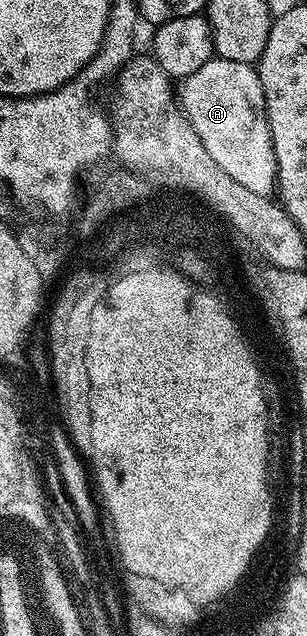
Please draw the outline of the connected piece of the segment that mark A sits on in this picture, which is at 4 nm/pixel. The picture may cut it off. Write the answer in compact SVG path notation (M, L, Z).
M216 56L199 67L193 75L180 80L177 98L182 113L203 140L203 145L211 155L211 159L215 160L215 163L218 163L231 179L242 184L247 191L264 197L272 196L276 190L277 164L274 145L271 143L270 127L266 119L265 92L256 66Z

